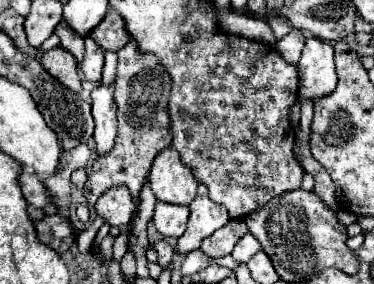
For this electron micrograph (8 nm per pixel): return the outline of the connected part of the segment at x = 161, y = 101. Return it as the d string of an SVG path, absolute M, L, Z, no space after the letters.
M130 40L124 48L118 50L118 82L116 82L116 90L114 90L114 100L118 104L118 138L116 138L116 146L114 150L104 156L104 158L96 158L92 172L86 180L86 188L84 188L84 198L90 204L90 208L94 208L98 196L116 186L116 184L124 184L130 188L134 202L138 202L140 196L140 188L152 168L152 162L156 158L156 154L162 148L168 148L172 142L172 134L170 134L170 114L168 114L168 94L170 94L170 74L166 72L166 68L160 64L160 60L156 60L156 56L152 54L142 54L138 48L136 40Z

